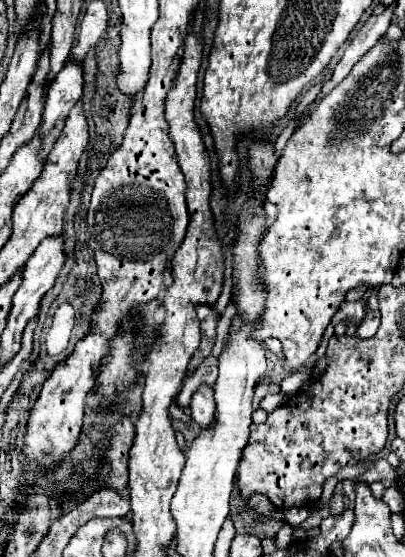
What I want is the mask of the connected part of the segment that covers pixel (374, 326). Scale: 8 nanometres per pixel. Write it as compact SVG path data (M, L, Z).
M367 307L363 326L359 326L355 336L361 339L368 339L373 337L376 334L376 331L378 331L380 319L381 316L379 311L373 311Z

